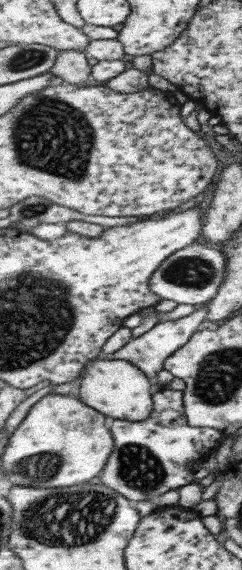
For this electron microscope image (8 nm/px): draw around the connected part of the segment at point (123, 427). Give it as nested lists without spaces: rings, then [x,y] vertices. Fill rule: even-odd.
[[[163,389],[154,394],[154,412],[147,421],[130,422],[114,420],[112,424],[112,436],[116,440],[116,448],[108,465],[100,476],[101,483],[105,486],[121,492],[125,498],[132,502],[141,500],[156,501],[159,496],[167,494],[169,490],[178,491],[179,488],[197,482],[195,472],[202,467],[201,460],[207,459],[225,438],[223,431],[211,427],[197,427],[189,423],[184,406],[184,391]]]

